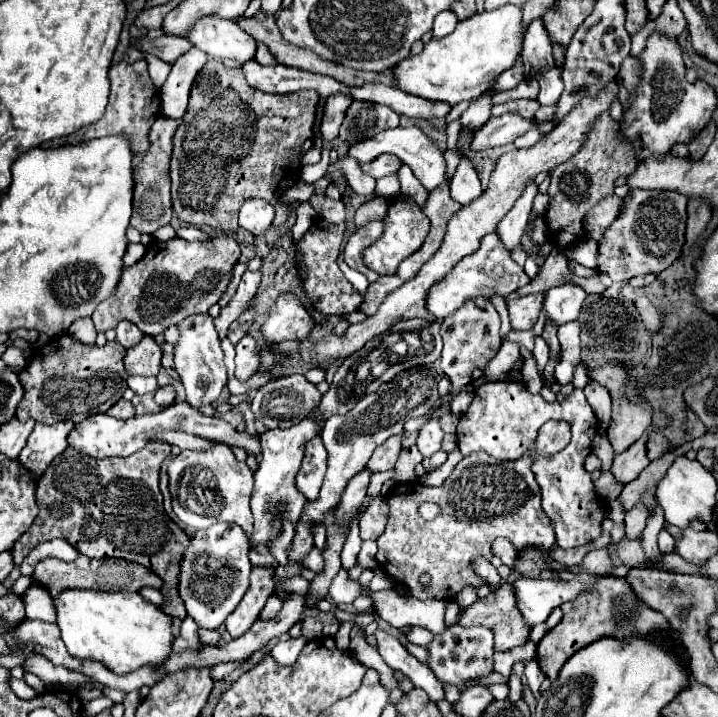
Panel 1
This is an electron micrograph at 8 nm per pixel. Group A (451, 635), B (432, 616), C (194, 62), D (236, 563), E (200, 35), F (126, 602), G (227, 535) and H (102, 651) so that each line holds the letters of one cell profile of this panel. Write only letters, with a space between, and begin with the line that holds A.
A
B
C
D G
E
F H

